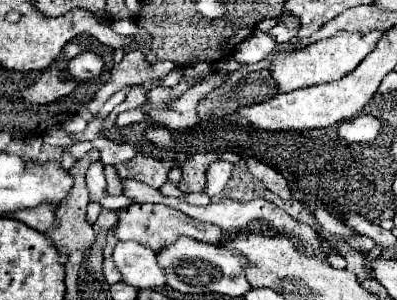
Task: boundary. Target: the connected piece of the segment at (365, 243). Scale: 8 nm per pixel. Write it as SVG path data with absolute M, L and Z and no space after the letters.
M355 237L355 239L349 241L349 245L351 245L351 249L355 249L359 253L367 253L375 247L375 243L369 237Z

